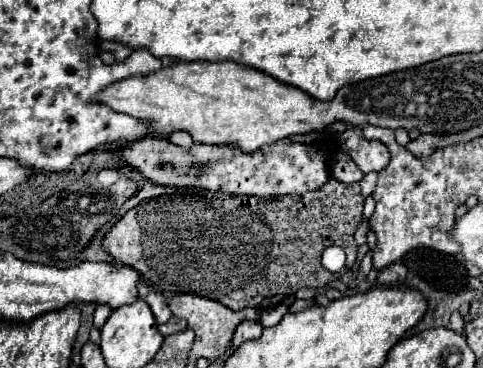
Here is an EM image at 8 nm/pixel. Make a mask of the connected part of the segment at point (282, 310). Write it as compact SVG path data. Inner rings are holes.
M278 304L274 310L266 310L266 312L262 312L262 316L260 316L260 324L262 324L264 328L276 326L276 324L284 318L284 314L286 314L286 312L288 312L288 306Z

